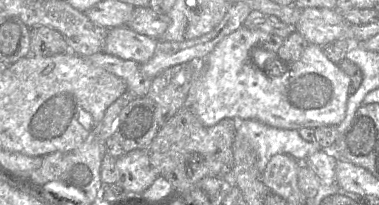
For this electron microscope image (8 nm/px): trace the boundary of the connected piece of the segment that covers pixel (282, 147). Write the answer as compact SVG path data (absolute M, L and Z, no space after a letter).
M252 119L238 121L237 136L244 137L255 150L257 167L261 173L265 170L271 157L276 154L287 154L299 162L305 162L310 155L321 149L316 141L304 140L296 129L275 128Z

